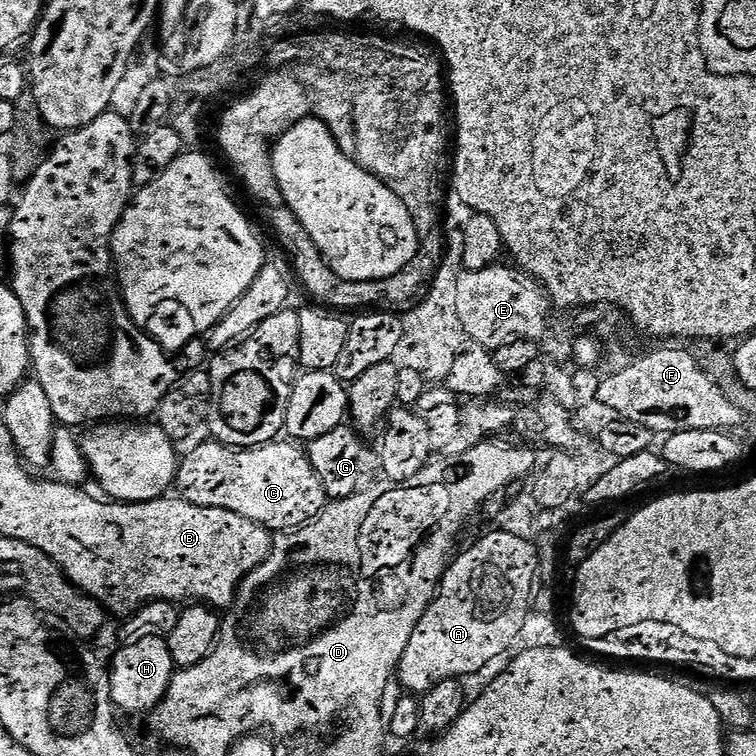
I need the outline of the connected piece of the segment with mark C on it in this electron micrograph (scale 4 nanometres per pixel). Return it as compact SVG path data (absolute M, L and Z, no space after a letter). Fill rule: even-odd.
M273 442L251 448L212 443L195 445L178 476L179 487L184 487L183 499L192 504L242 514L273 534L310 525L329 505L326 486L299 443Z

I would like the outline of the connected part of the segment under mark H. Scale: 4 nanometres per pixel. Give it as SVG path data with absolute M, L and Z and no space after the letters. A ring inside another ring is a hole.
M145 634L131 641L125 648L116 652L116 657L110 660L112 701L121 713L144 712L151 713L159 706L174 675L174 661L169 641L160 634Z

